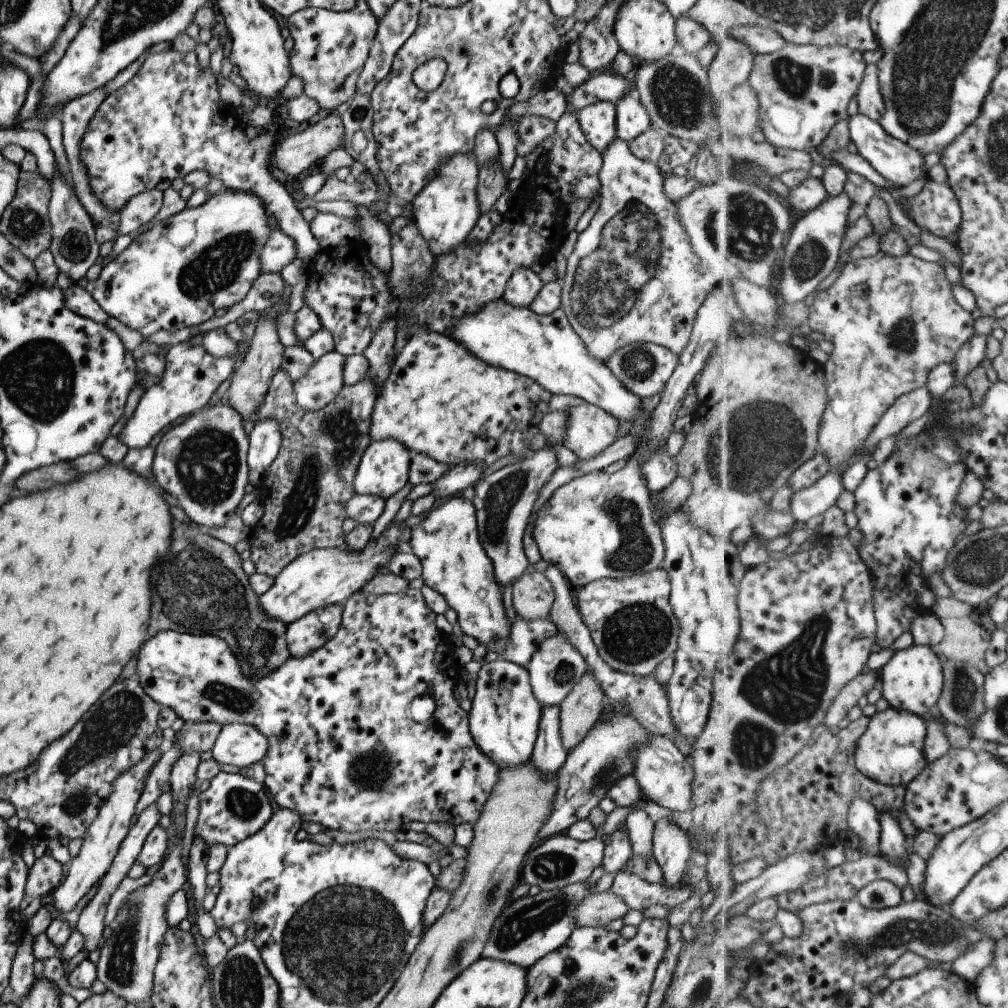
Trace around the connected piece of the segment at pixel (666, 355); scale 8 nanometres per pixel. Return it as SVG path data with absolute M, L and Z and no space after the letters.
M632 343L610 356L606 366L630 392L637 394L641 399L660 395L666 383L670 380L676 366L679 355L669 348L654 343Z

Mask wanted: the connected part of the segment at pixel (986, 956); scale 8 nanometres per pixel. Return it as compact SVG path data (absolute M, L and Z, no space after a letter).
M982 940L980 944L972 944L966 956L953 962L953 972L956 972L960 978L968 980L970 985L974 985L979 976L987 973L994 964L996 958L997 942L996 940Z

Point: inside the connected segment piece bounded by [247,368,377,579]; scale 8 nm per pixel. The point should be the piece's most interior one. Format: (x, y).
(303, 496)

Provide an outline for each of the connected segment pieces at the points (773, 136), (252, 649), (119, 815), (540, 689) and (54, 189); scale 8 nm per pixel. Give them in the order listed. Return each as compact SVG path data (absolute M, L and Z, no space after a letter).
M789 43L786 48L774 52L772 54L758 55L756 57L756 66L754 72L752 72L749 82L758 92L761 108L760 108L760 128L766 133L768 141L778 148L792 148L792 150L800 150L800 152L814 152L818 151L818 148L824 144L824 140L830 136L830 132L842 122L842 120L848 120L850 116L850 102L854 100L854 96L857 97L860 88L863 86L864 78L866 78L869 62L865 53L858 50L852 50L848 46L818 46L818 45L798 45Z
M188 542L186 550L182 552L170 552L160 560L160 564L156 564L156 568L152 568L152 614L147 640L167 630L195 635L210 634L224 639L239 661L244 676L254 679L274 672L291 656L286 640L287 625L280 620L270 620L260 608L259 595L250 586L244 586L218 558L198 548L194 542Z
M159 748L152 750L152 752L146 752L142 760L138 760L130 770L122 772L114 780L112 791L108 796L108 800L106 800L106 804L100 808L98 816L94 818L94 822L90 824L90 828L83 836L82 846L78 855L69 862L70 868L68 868L68 872L66 872L58 888L55 888L50 894L53 898L53 906L58 909L58 912L66 914L66 912L74 910L76 904L80 902L80 898L86 896L92 886L100 882L100 879L107 873L120 845L130 830L132 816L136 813L136 803L142 794L149 774L152 772L154 765L160 760L160 757Z
M562 632L548 636L548 640L544 640L536 648L536 652L533 652L532 658L525 667L529 674L532 692L543 708L559 706L562 700L572 692L576 682L580 680L580 676L584 676L584 672L588 669L582 654L578 652L578 648L572 646L566 640L566 636L562 636Z
M56 167L56 172L52 176L49 220L52 226L50 252L54 255L59 273L65 274L76 284L86 276L90 266L98 260L99 244L95 239L96 225L78 200L74 190L64 180L64 176L62 176L58 167Z

